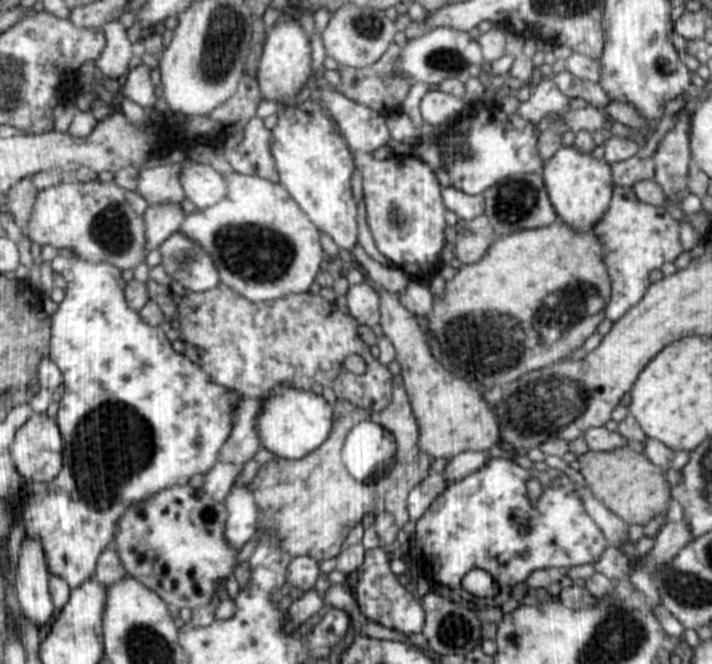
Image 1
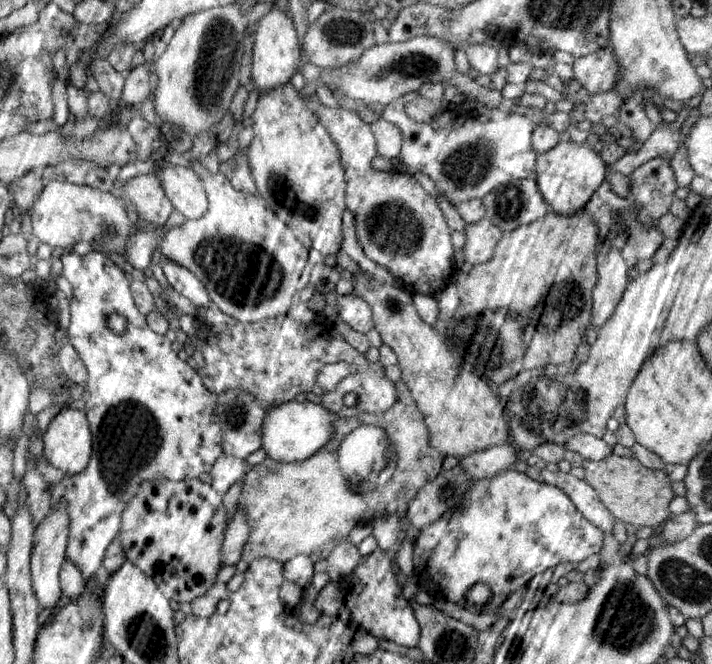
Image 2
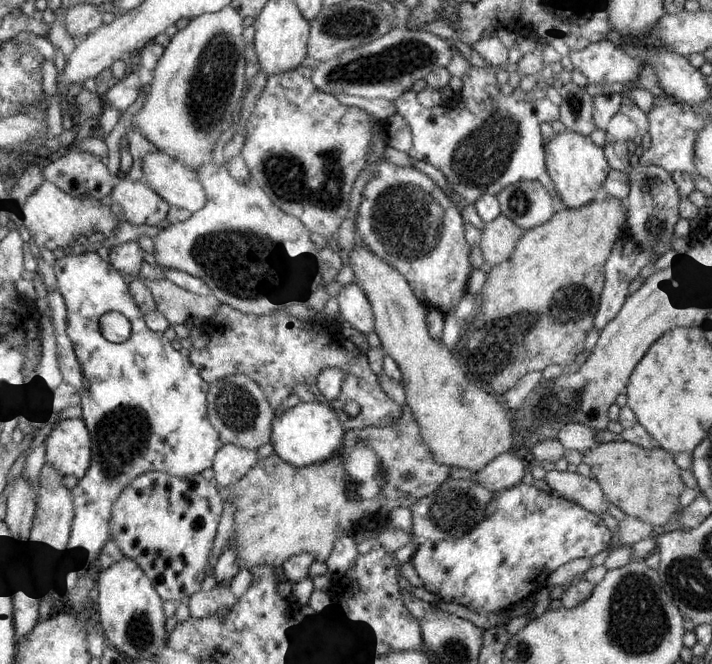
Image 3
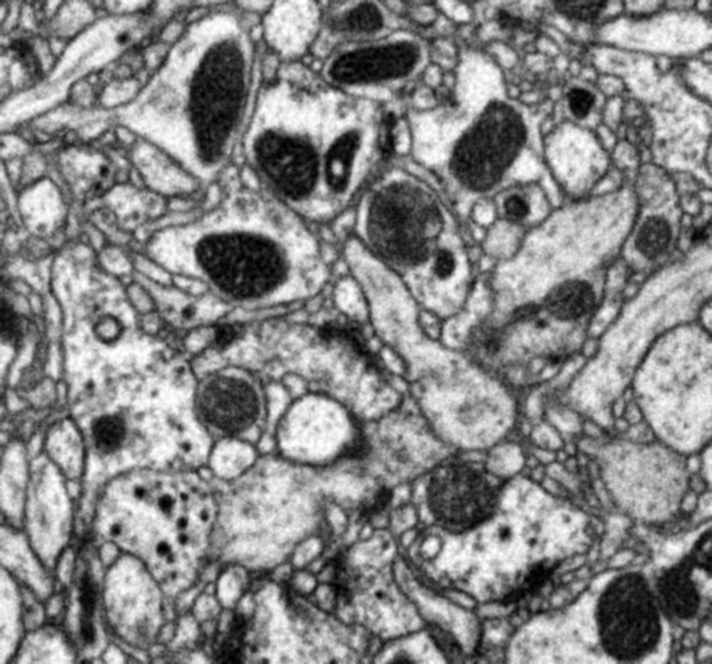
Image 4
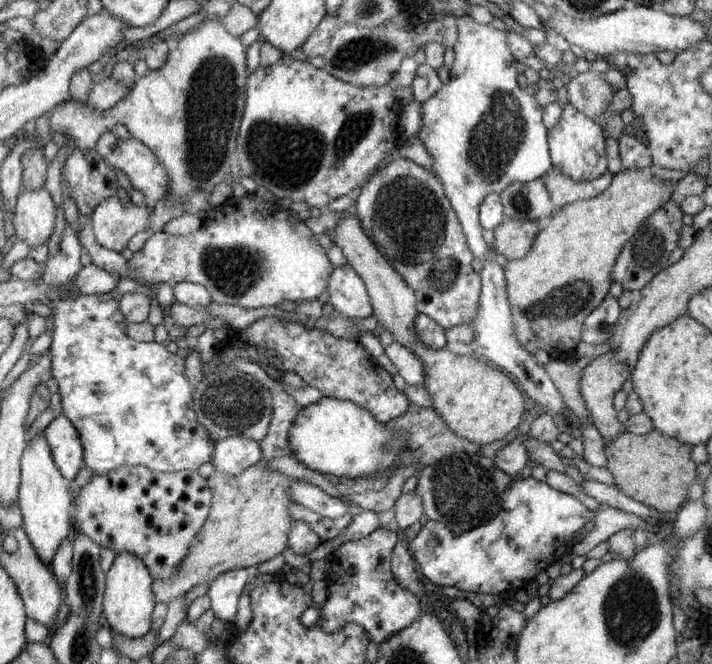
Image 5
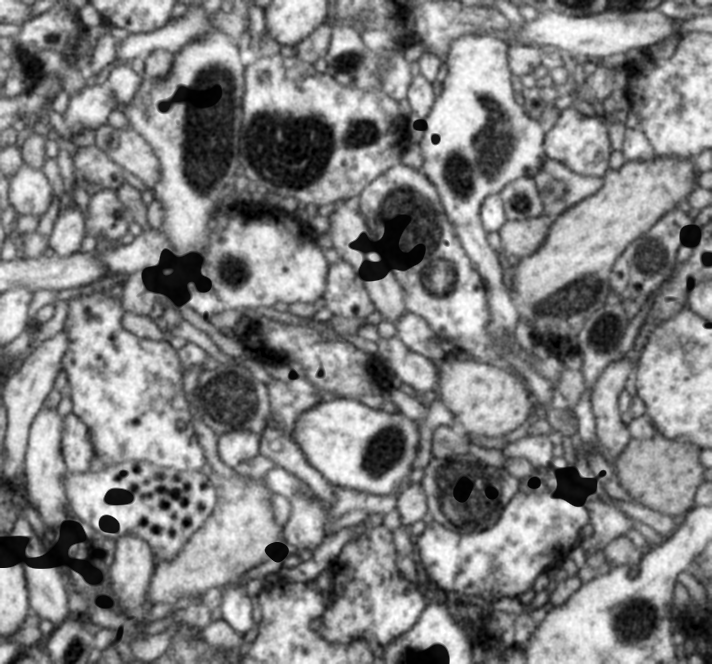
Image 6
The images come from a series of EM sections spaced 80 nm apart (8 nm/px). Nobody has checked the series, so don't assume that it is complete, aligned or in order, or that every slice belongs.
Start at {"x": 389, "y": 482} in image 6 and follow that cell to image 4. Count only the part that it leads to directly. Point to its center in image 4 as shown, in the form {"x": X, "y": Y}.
{"x": 316, "y": 430}

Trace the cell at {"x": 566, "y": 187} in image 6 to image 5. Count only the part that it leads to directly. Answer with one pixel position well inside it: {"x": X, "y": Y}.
{"x": 562, "y": 190}

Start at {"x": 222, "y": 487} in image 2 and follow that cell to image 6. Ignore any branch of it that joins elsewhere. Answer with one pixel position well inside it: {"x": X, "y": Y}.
{"x": 237, "y": 447}

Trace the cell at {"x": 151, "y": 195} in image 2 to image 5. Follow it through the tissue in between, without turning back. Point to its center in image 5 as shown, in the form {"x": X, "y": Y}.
{"x": 115, "y": 224}

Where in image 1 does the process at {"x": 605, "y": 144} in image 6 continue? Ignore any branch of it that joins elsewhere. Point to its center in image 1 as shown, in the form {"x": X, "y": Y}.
{"x": 580, "y": 187}

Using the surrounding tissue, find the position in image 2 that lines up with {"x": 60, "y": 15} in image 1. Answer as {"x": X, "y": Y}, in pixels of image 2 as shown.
{"x": 69, "y": 10}

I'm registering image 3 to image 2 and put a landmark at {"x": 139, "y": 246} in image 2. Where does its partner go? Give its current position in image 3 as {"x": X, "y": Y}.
{"x": 136, "y": 246}

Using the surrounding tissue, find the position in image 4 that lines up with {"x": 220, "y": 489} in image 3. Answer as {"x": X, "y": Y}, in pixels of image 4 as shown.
{"x": 216, "y": 489}

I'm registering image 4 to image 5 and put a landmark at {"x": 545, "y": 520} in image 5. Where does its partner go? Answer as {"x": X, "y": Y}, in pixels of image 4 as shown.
{"x": 545, "y": 526}

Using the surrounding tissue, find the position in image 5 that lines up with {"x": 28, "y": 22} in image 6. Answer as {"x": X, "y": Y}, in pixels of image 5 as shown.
{"x": 30, "y": 14}

